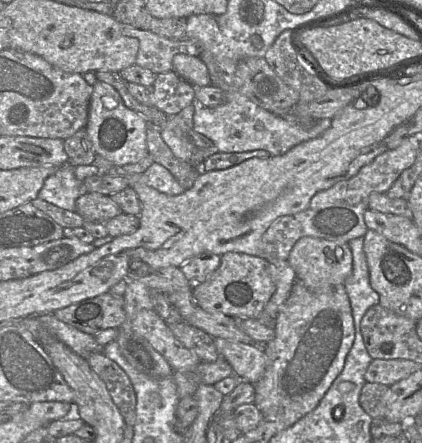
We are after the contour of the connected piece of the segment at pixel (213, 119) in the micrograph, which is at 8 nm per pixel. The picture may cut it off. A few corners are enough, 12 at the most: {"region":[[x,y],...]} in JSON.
{"region":[[236,91],[197,104],[193,130],[220,152],[283,155],[320,136]]}

